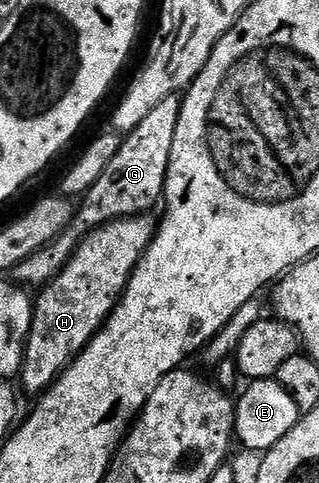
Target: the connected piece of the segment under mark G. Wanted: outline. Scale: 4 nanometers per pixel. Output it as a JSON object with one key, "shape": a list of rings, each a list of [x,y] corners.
{"shape":[[[177,95],[164,98],[164,102],[160,102],[160,106],[156,106],[156,110],[152,110],[136,130],[125,133],[116,158],[108,162],[108,170],[104,170],[104,174],[100,174],[96,183],[81,197],[80,207],[72,221],[73,231],[85,233],[103,224],[111,224],[113,220],[149,213],[150,207],[163,199],[172,138],[176,138],[176,122],[181,109],[182,102]]]}

